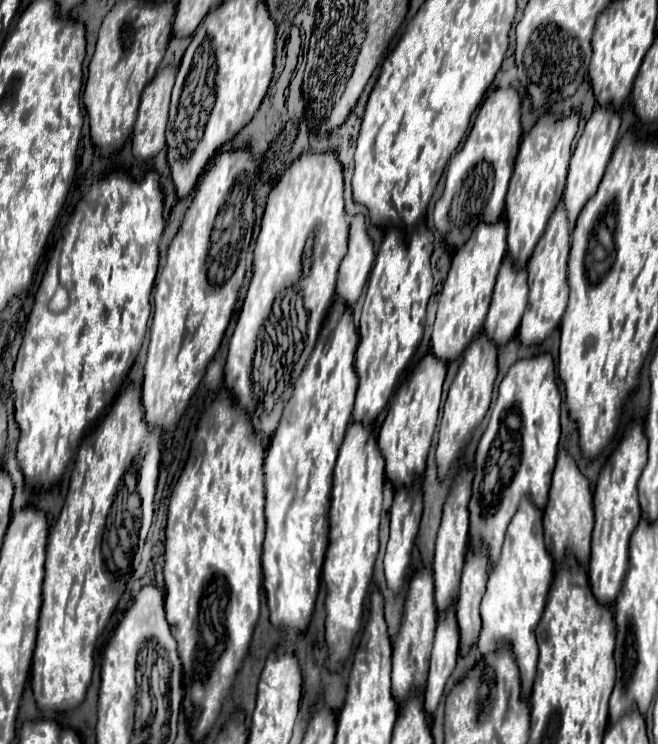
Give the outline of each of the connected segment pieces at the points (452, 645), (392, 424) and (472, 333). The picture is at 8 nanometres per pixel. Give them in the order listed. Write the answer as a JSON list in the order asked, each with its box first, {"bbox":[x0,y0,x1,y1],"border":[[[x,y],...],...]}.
[{"bbox":[424,609,458,715],"border":[[[446,609],[444,613],[438,613],[436,619],[436,635],[434,635],[434,647],[430,657],[428,685],[424,693],[424,709],[428,715],[432,715],[438,707],[444,685],[456,667],[456,655],[458,655],[456,615],[454,609]]]},{"bbox":[378,353,446,487],"border":[[[432,353],[422,357],[406,381],[394,393],[382,429],[378,433],[378,447],[386,459],[386,477],[396,487],[406,487],[412,483],[416,475],[424,473],[426,455],[430,449],[430,441],[434,435],[434,427],[438,421],[440,397],[442,397],[442,383],[446,375],[446,363],[436,361]]]},{"bbox":[432,223,506,361],"border":[[[484,223],[472,231],[472,237],[454,253],[448,277],[444,281],[436,321],[432,327],[432,351],[438,359],[452,361],[462,355],[466,345],[482,333],[490,307],[492,289],[502,259],[506,257],[506,223]]]}]

